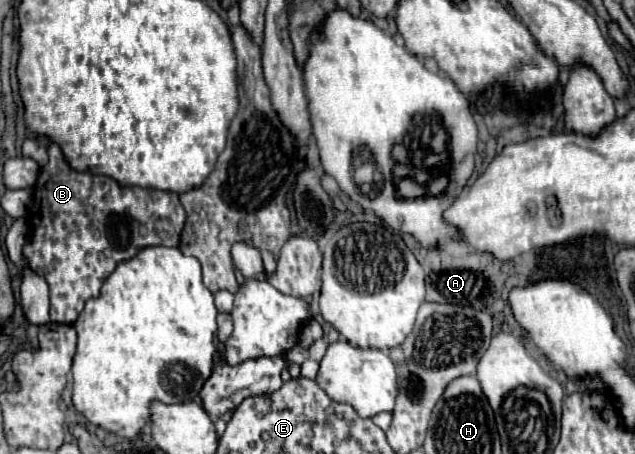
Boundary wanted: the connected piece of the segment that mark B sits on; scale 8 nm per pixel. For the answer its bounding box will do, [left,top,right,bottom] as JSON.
[22,144,186,324]

